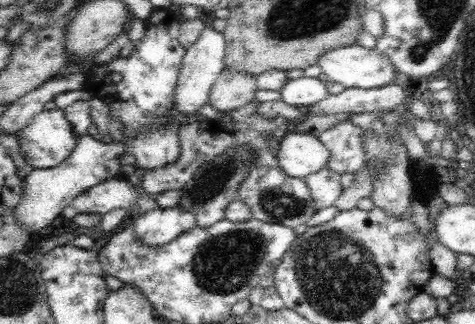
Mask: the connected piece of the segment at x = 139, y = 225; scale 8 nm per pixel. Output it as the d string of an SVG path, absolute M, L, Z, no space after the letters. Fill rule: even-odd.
M176 207L155 209L134 219L133 236L151 248L161 247L191 230L193 223L195 218L189 211Z

